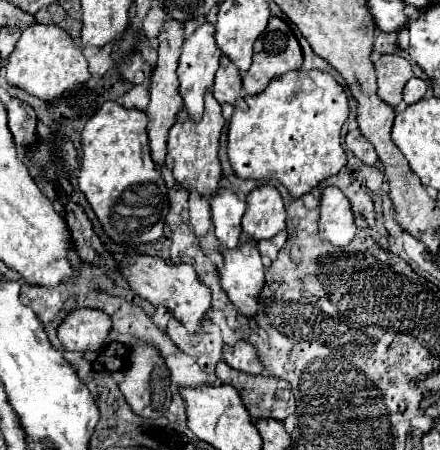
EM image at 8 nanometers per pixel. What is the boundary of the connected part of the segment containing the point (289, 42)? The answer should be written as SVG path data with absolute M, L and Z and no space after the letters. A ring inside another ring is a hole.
M271 17L267 29L261 33L261 37L253 45L253 63L251 63L249 71L243 75L243 89L247 91L247 95L257 95L259 91L263 91L267 87L267 83L275 75L283 75L291 69L299 69L301 63L303 63L303 53L301 53L301 47L297 43L293 31L279 17Z

